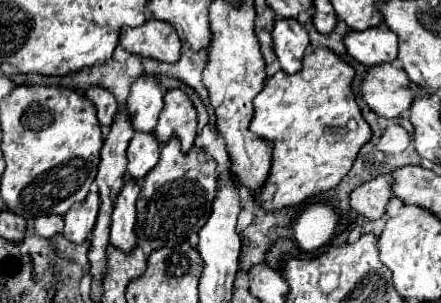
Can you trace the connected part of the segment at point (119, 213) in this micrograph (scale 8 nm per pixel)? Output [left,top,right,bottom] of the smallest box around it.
[110,178,140,254]

